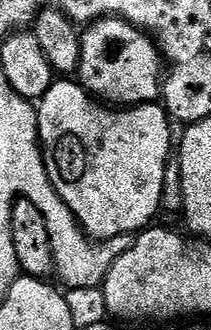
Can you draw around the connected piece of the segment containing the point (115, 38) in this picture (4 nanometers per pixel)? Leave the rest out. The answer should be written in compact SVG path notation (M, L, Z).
M123 19L94 20L81 32L81 61L76 75L80 85L106 105L154 103L163 92L161 64L163 57L156 39L148 31L136 28Z

